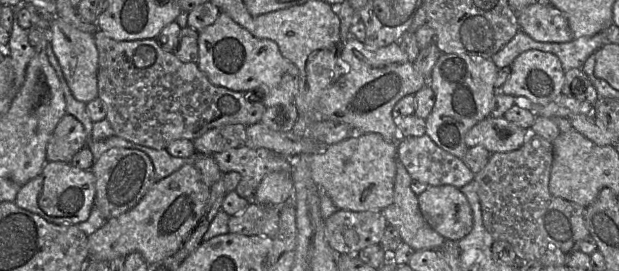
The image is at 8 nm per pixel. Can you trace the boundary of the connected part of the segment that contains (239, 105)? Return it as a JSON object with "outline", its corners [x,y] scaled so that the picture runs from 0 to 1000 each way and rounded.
{"outline":[[[158,114],[152,148],[160,199],[158,358],[171,387],[171,439],[194,509],[247,550],[267,550],[281,517],[312,520],[344,472],[422,450],[430,395],[422,369],[407,369],[410,336],[375,336],[342,310],[317,232],[291,225],[278,192],[262,181],[250,144],[186,151]]]}

